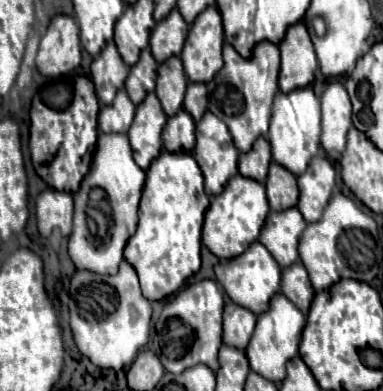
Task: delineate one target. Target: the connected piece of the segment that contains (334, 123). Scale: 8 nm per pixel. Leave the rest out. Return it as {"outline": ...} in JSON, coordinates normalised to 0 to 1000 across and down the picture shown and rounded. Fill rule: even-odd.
{"outline":[[[867,212],[836,248],[841,263],[841,345],[836,366],[862,402],[893,396],[903,381],[903,340],[919,325],[919,263],[898,217]]]}

